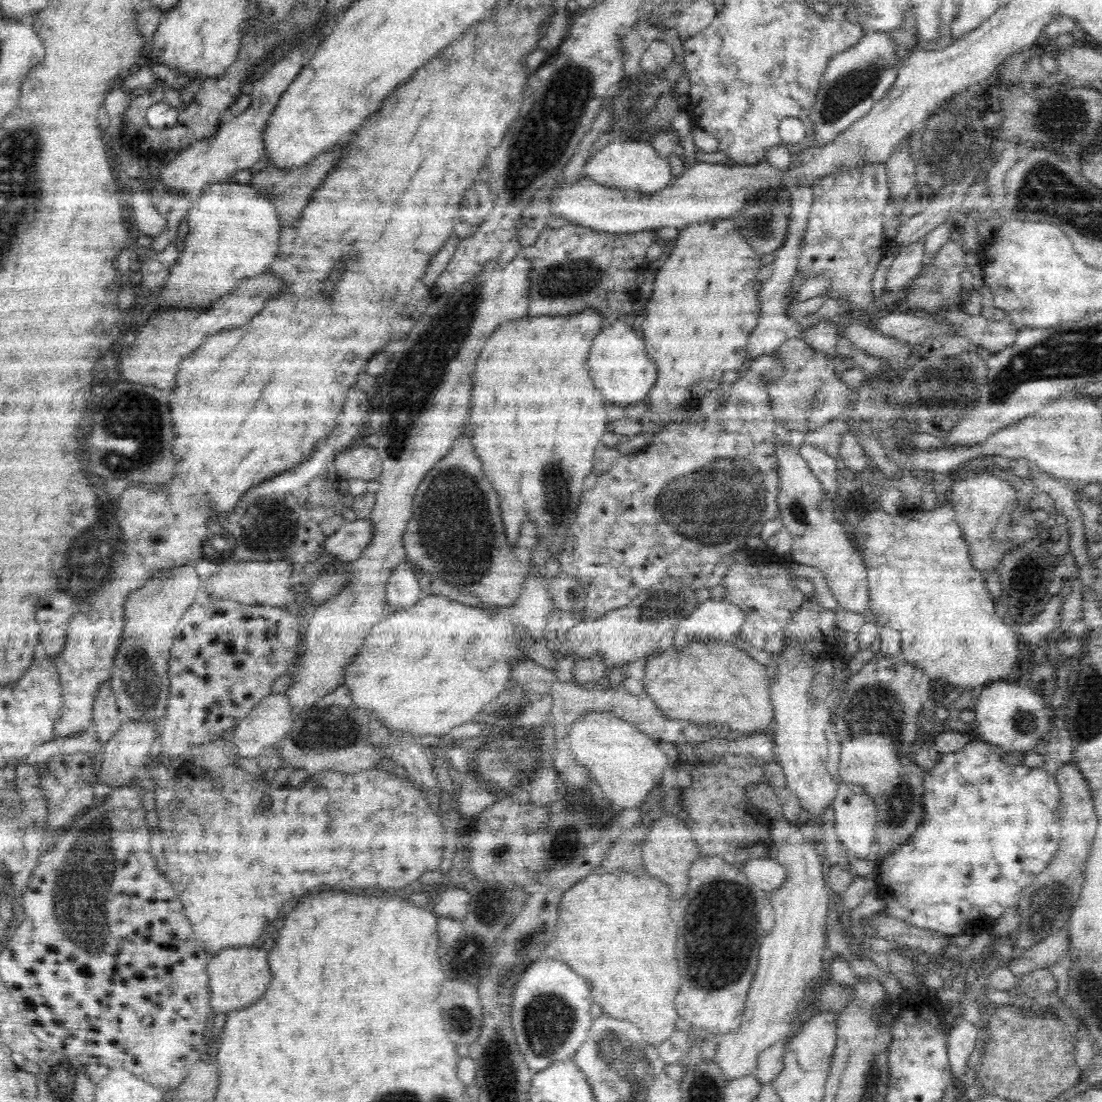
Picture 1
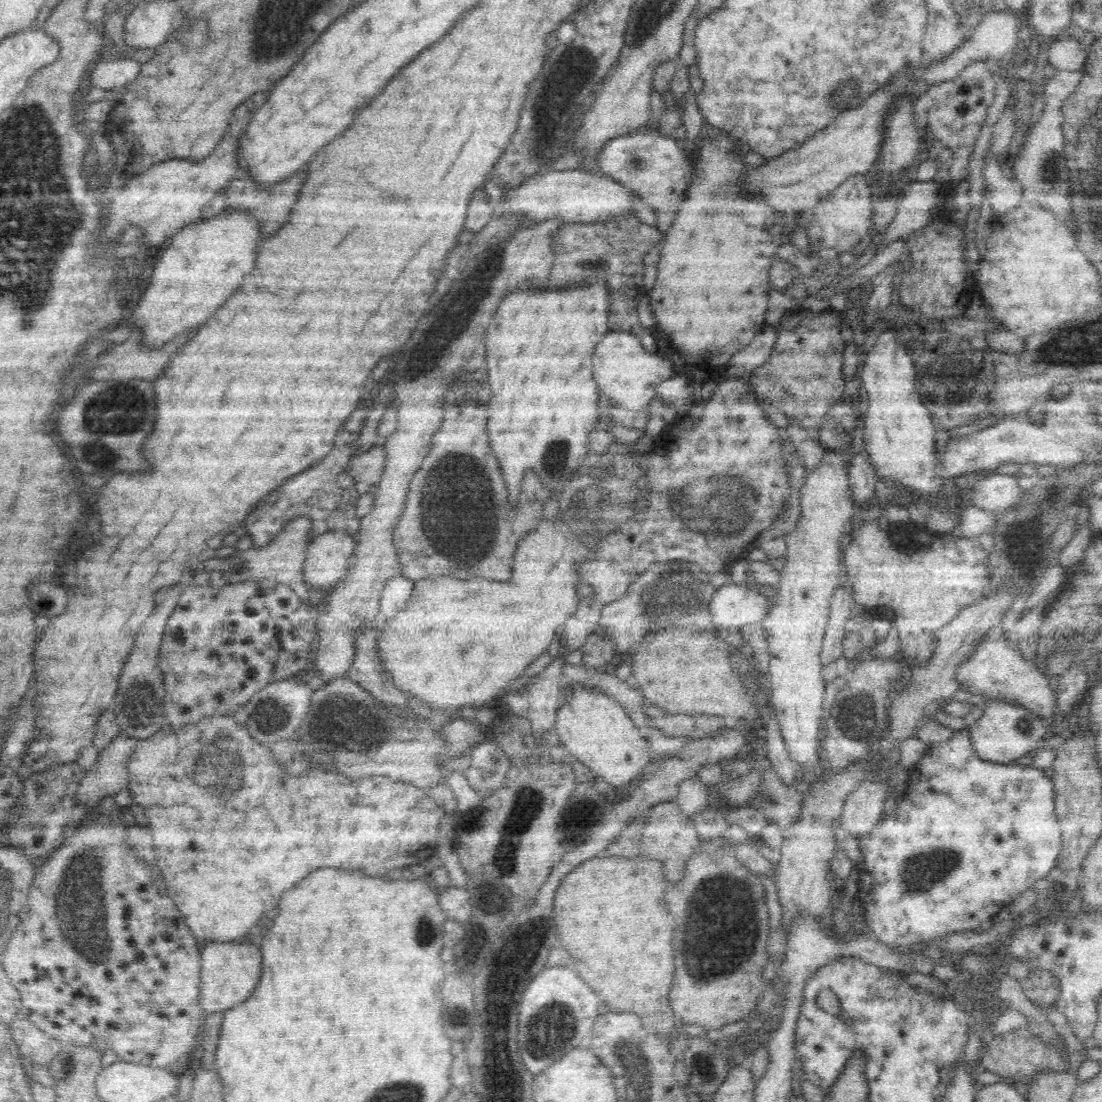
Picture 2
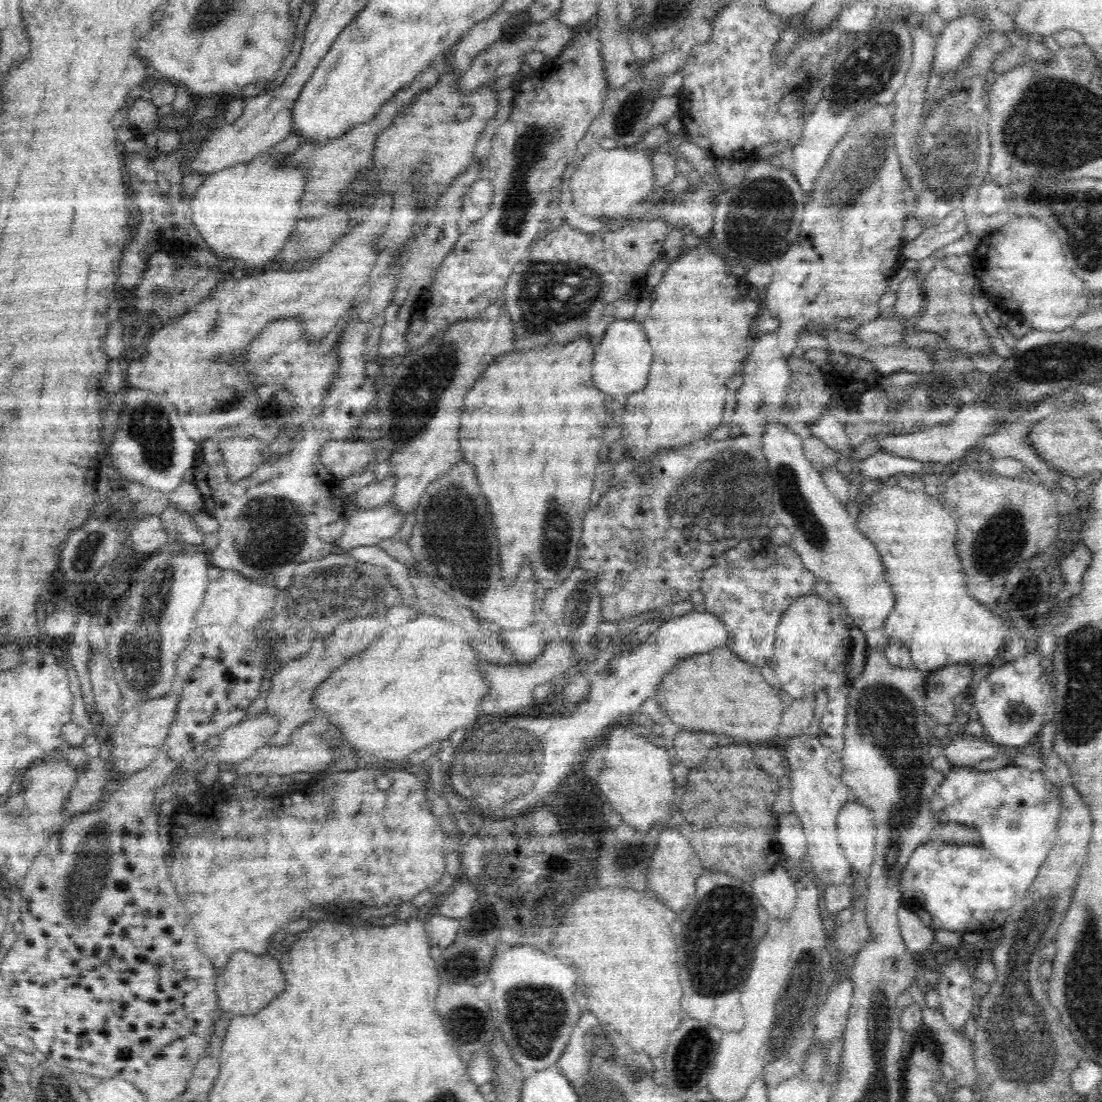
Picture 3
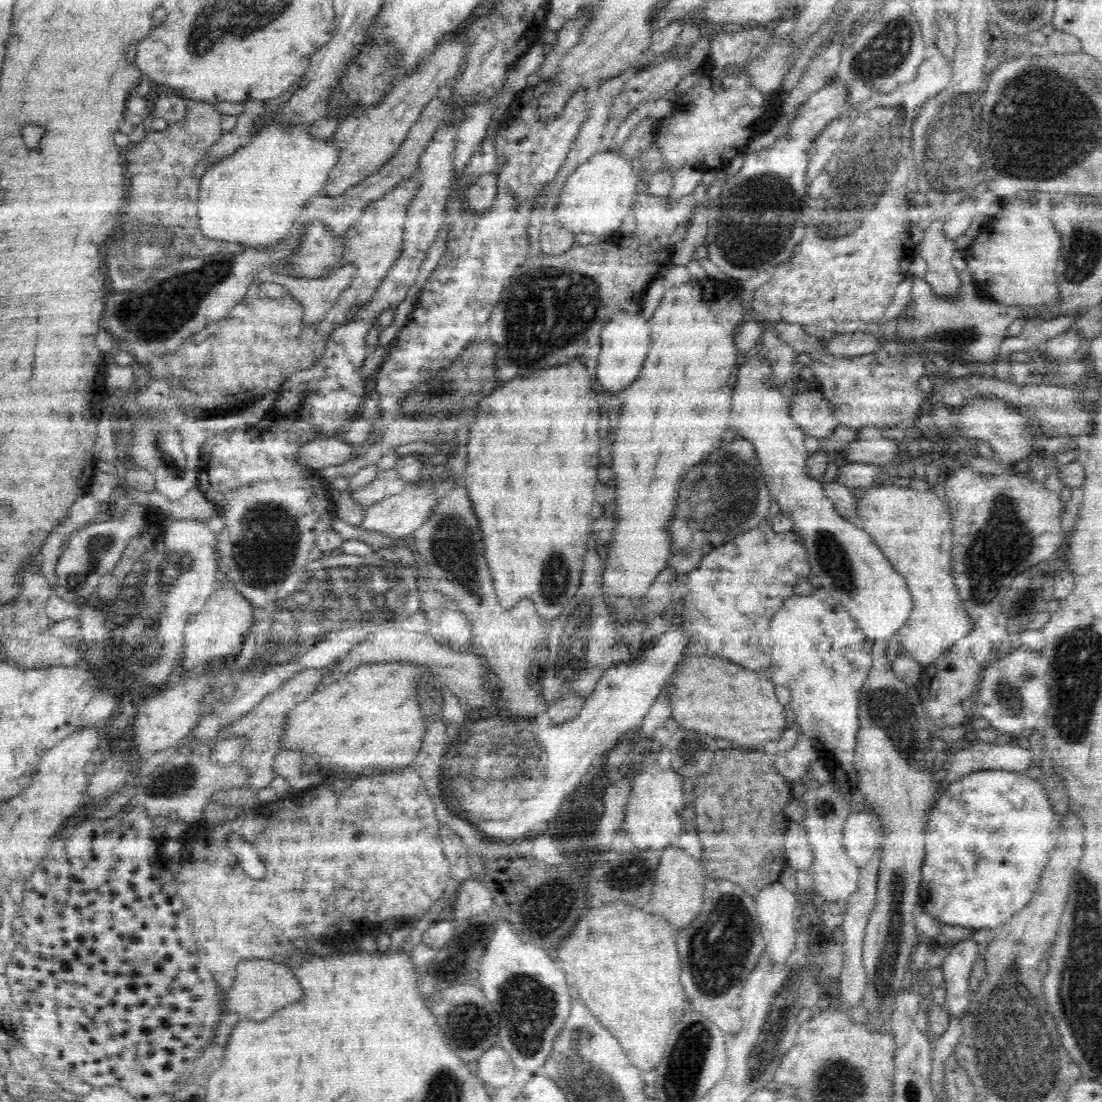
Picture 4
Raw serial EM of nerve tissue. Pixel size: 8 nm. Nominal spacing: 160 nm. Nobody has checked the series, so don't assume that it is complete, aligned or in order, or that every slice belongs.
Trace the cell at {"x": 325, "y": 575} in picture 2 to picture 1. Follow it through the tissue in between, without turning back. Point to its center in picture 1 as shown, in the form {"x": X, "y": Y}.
{"x": 347, "y": 545}

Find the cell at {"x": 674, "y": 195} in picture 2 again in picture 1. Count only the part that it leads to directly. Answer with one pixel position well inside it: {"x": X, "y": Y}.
{"x": 627, "y": 165}

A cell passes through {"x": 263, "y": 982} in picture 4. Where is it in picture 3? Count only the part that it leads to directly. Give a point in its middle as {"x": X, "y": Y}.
{"x": 250, "y": 982}

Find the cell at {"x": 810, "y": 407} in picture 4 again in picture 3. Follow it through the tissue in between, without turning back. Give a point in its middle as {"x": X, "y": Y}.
{"x": 829, "y": 429}

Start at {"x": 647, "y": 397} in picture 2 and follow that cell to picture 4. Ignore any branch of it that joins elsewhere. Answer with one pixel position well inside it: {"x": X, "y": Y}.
{"x": 625, "y": 342}

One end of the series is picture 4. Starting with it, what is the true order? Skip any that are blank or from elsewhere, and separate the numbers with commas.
4, 3, 1, 2

